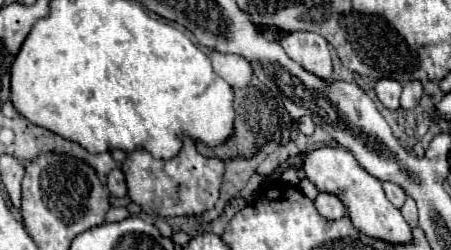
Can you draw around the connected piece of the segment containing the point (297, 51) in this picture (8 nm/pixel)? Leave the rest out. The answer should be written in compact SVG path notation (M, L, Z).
M294 31L282 35L280 45L306 71L314 73L324 81L332 77L332 57L330 57L328 41L322 35L308 31Z

